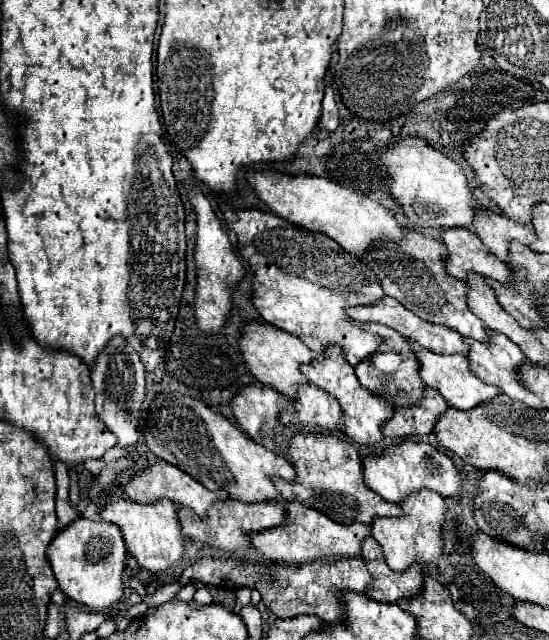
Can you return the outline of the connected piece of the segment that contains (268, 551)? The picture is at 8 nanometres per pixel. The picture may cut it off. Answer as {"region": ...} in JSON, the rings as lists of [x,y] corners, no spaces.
{"region":[[[290,502],[286,506],[286,512],[288,512],[288,520],[286,520],[284,526],[270,528],[266,532],[258,532],[258,534],[250,536],[252,546],[272,562],[302,566],[302,564],[308,564],[312,560],[326,558],[326,556],[354,558],[354,556],[360,554],[362,540],[372,536],[368,524],[342,526],[342,524],[336,524],[334,520],[330,520],[328,516],[324,516],[322,512],[318,512],[314,508],[308,508],[304,504],[298,504],[298,502],[294,502],[294,504]]]}

